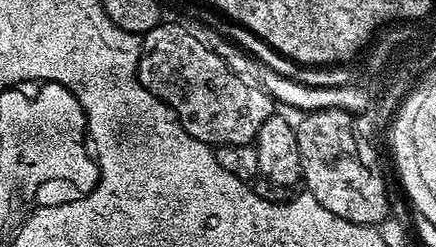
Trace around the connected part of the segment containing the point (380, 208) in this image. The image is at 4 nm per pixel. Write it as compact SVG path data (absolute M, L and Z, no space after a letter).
M324 108L301 116L296 123L296 145L300 152L302 183L307 194L331 210L345 223L364 224L367 227L381 226L383 220L389 218L390 201L386 181L378 161L378 155L370 144L370 135L357 131L357 121L354 115L340 108Z

